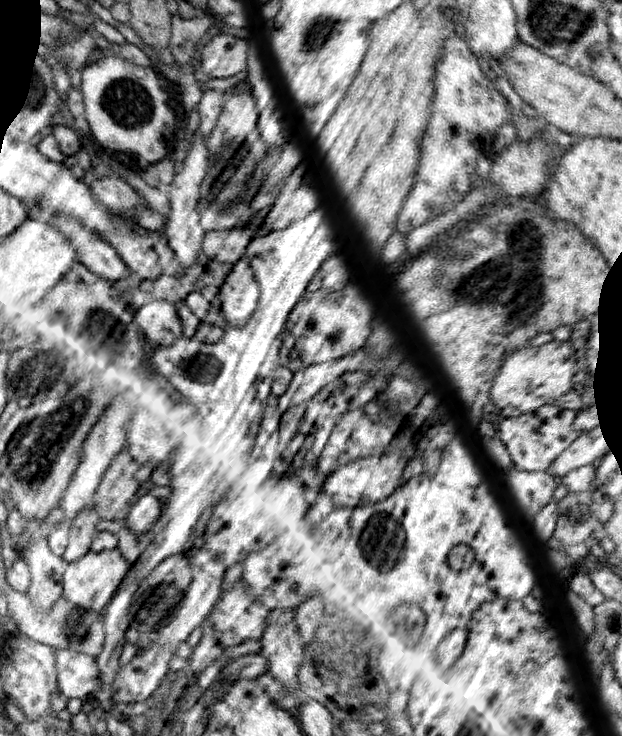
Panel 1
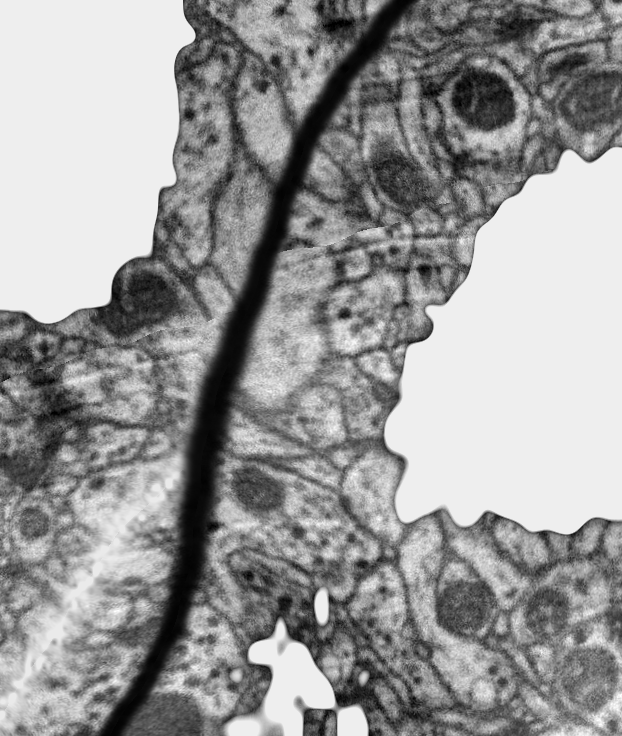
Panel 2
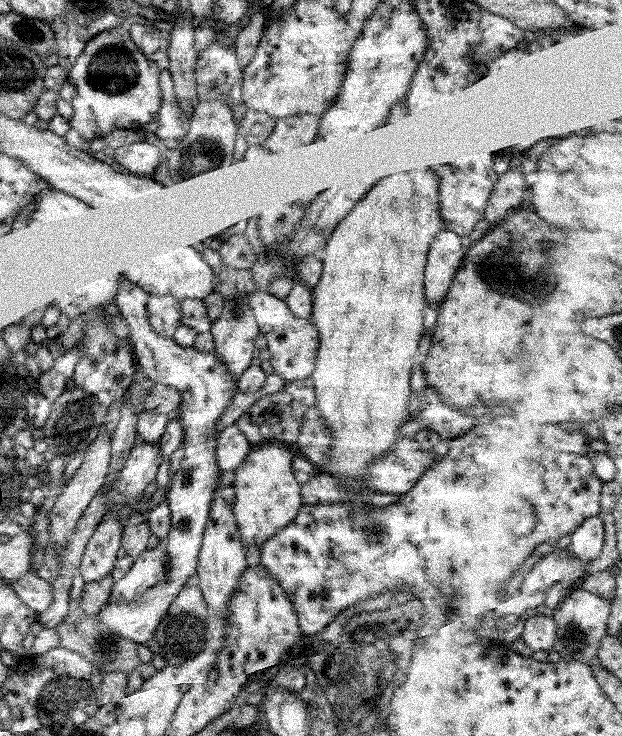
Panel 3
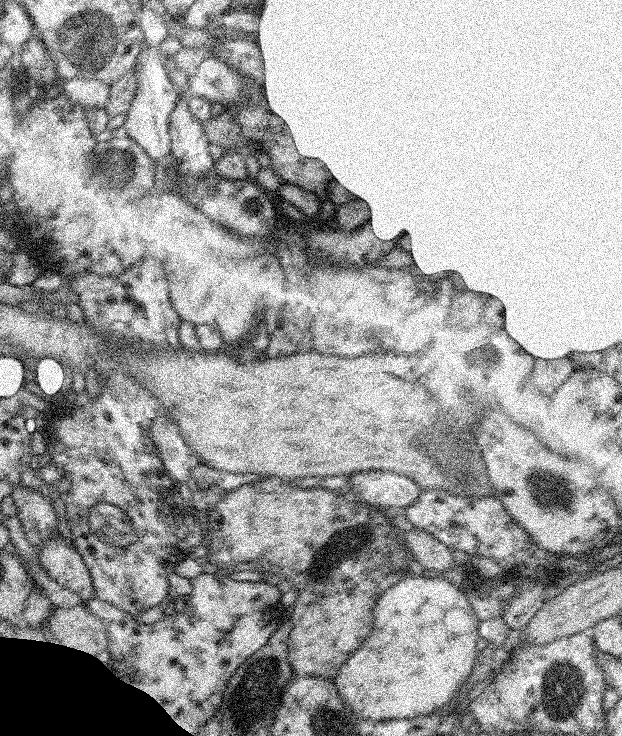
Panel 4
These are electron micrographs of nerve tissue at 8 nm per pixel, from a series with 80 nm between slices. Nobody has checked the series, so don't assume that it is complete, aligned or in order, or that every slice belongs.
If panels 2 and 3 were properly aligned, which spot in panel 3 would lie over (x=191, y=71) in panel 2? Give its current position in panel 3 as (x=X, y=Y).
(x=458, y=7)

